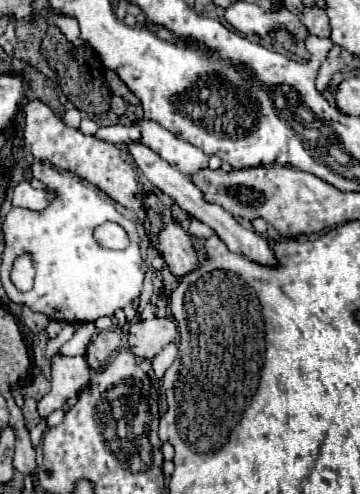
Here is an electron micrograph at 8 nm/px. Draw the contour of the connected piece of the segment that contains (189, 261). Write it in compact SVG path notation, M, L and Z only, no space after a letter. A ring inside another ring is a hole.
M167 222L159 232L157 250L175 276L185 276L197 266L197 252L179 222Z

